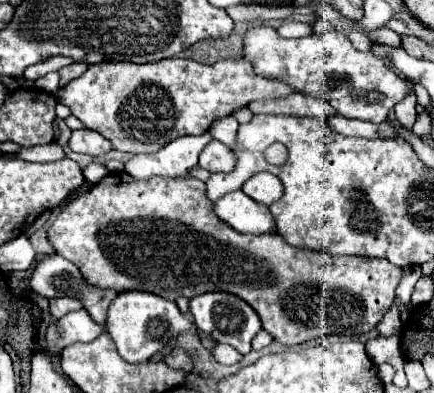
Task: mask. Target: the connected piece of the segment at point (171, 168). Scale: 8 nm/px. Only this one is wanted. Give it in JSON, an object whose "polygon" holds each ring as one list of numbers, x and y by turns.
{"polygon":[[210,133,186,135,170,141,160,151,150,155,134,155,124,163,124,171,134,179,150,177,186,177,198,165,198,155,212,141]]}

